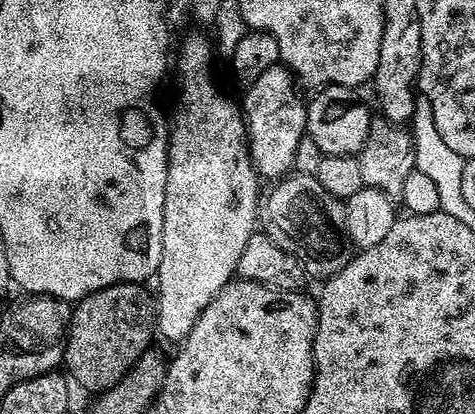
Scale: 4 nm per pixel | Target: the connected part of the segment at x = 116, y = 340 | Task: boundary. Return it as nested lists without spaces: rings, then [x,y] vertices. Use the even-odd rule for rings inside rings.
[[[140,283],[112,284],[92,292],[83,300],[76,301],[69,317],[69,327],[63,349],[64,367],[69,367],[68,375],[78,380],[85,388],[104,390],[122,380],[126,372],[150,347],[149,335],[155,332],[155,316],[151,311],[151,300],[145,297],[145,292]]]

